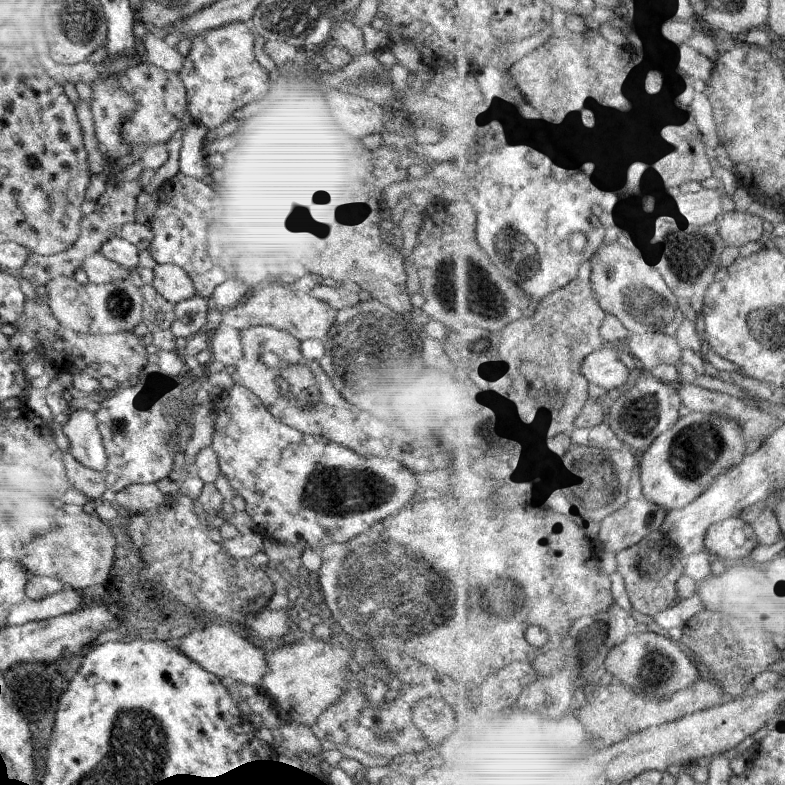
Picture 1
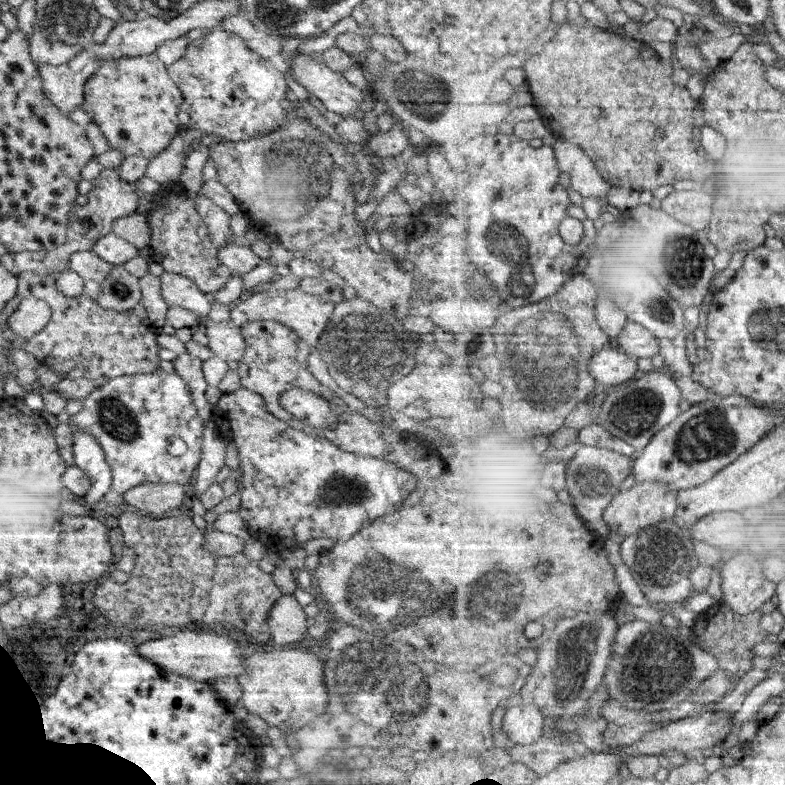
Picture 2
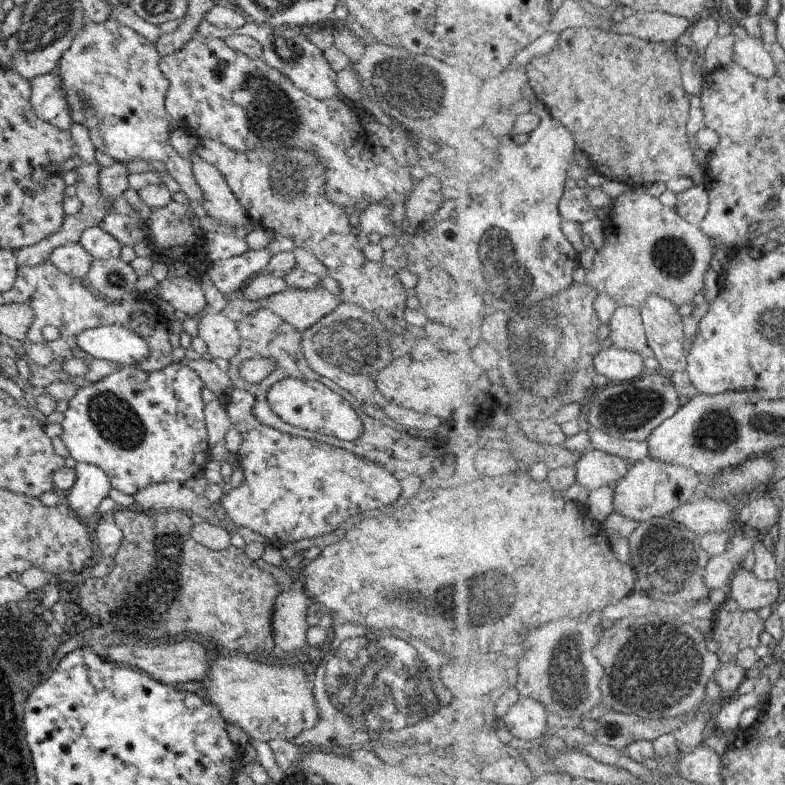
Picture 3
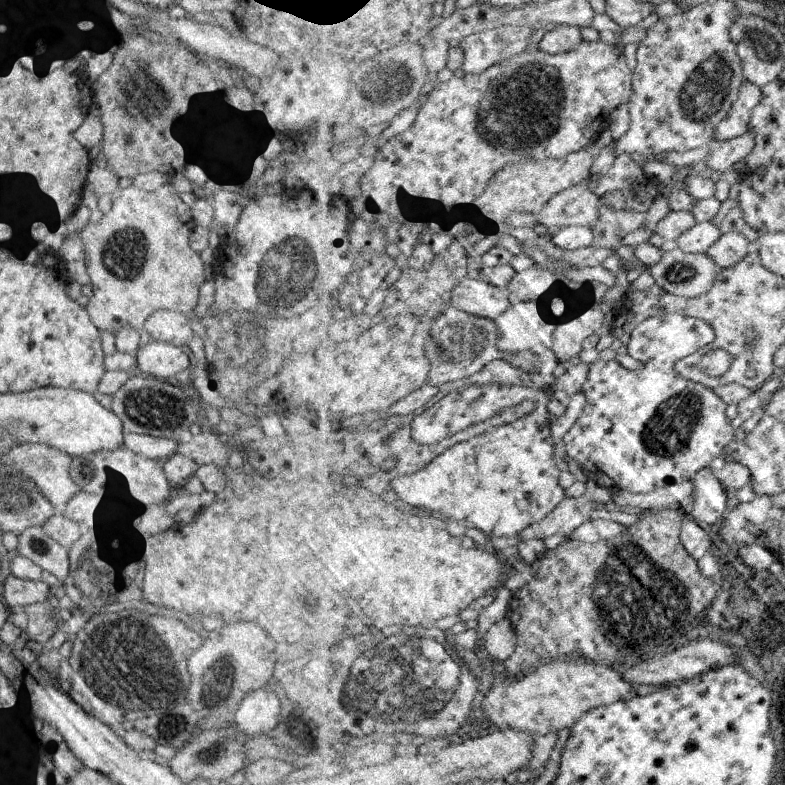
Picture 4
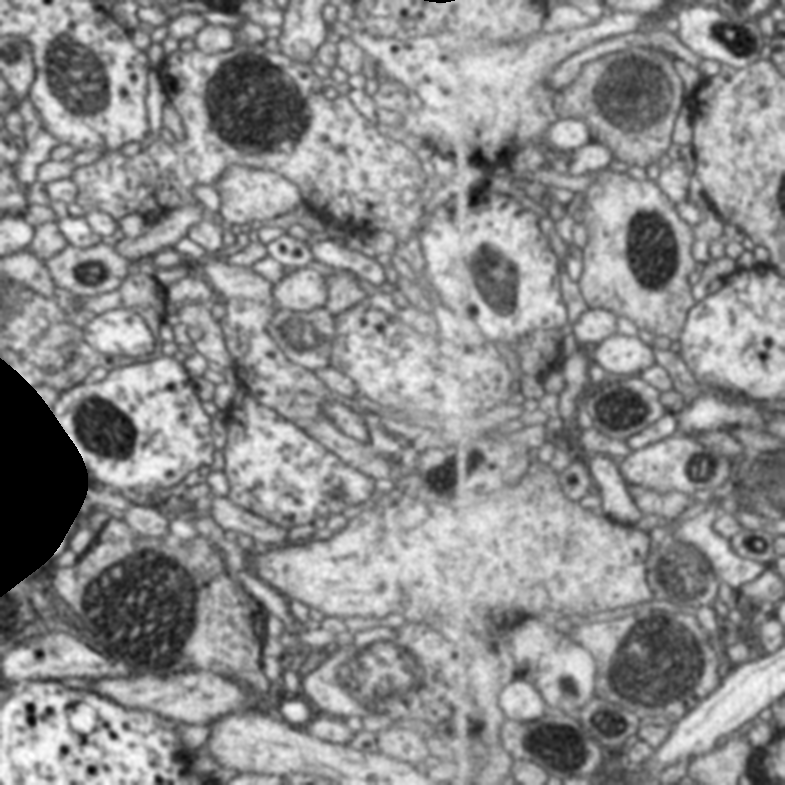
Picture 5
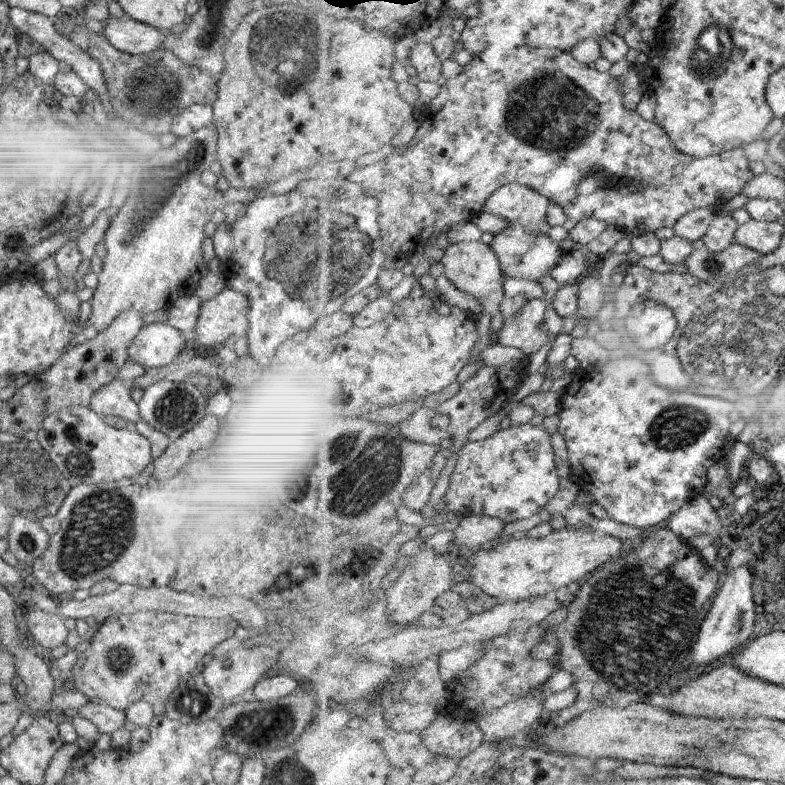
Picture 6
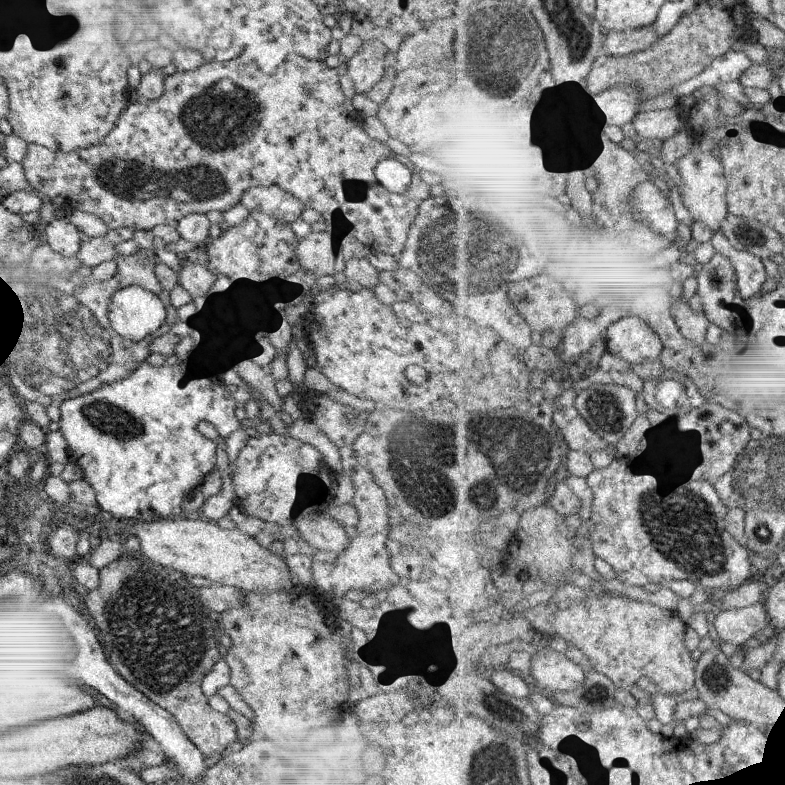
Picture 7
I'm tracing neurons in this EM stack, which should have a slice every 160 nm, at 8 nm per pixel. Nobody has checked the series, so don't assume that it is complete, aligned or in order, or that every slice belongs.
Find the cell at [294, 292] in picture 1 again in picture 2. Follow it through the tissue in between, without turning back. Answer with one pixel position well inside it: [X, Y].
[306, 315]

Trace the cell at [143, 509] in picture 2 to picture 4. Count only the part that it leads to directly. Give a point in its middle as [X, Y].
[571, 512]

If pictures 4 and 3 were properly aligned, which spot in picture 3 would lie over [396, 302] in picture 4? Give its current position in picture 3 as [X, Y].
[388, 302]

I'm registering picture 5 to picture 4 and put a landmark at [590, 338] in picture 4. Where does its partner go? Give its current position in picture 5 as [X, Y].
[194, 338]

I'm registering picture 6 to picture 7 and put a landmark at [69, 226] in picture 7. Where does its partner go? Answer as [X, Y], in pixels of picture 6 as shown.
[715, 226]

